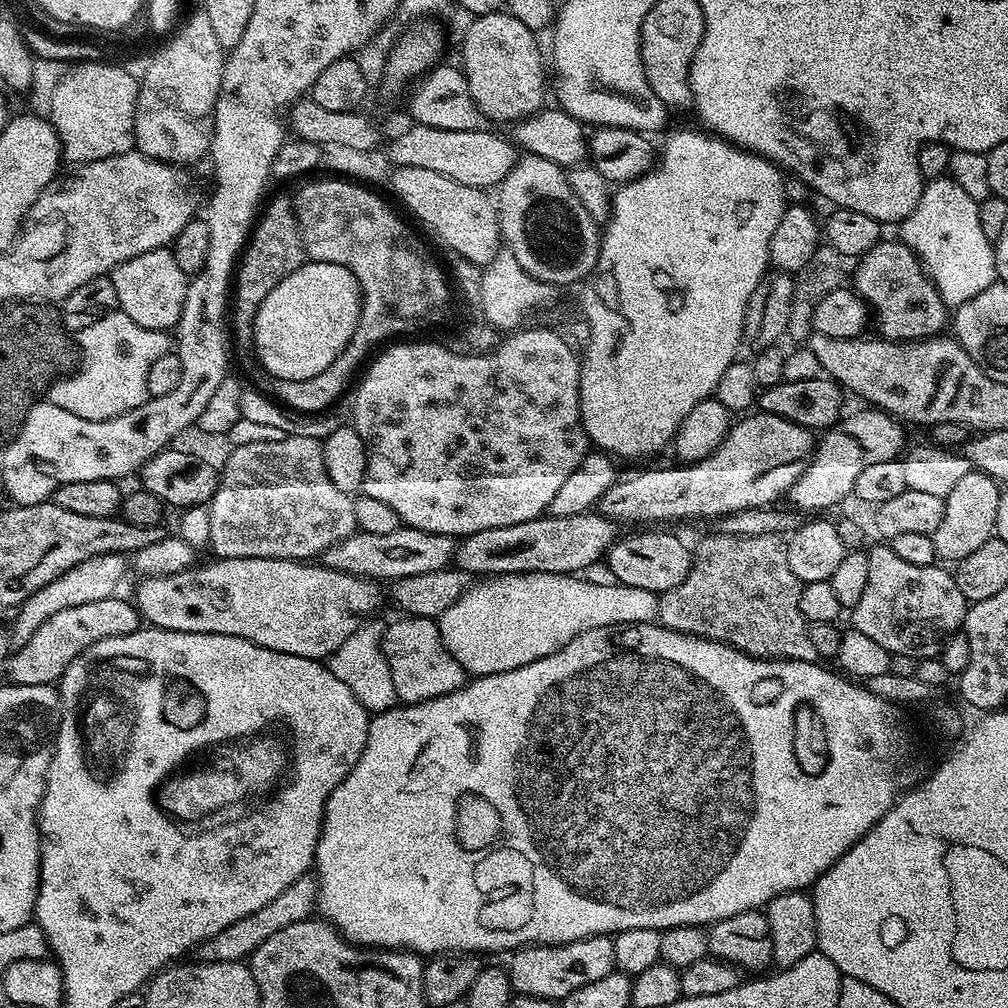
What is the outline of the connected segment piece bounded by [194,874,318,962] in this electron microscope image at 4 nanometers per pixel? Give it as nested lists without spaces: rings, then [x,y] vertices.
[[[305,874],[290,886],[286,886],[286,890],[282,890],[282,894],[278,894],[278,898],[274,898],[274,902],[266,902],[266,906],[262,906],[262,910],[258,910],[254,914],[246,914],[246,918],[238,918],[238,922],[234,922],[234,926],[226,926],[226,930],[222,930],[222,934],[214,934],[214,938],[196,945],[195,955],[200,955],[197,957],[203,962],[247,961],[252,952],[258,950],[258,946],[262,946],[262,942],[266,942],[266,938],[270,938],[270,934],[278,934],[278,930],[282,930],[282,926],[290,926],[294,922],[309,919],[317,909],[317,891],[317,877]]]

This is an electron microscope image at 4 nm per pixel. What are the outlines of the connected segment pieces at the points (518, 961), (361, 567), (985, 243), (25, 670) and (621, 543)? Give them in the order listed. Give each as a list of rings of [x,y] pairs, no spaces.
[[[591,936],[578,942],[565,944],[533,944],[515,949],[511,953],[512,961],[506,964],[506,971],[512,983],[513,993],[534,998],[562,1001],[566,994],[574,994],[598,978],[606,978],[616,968],[612,936]]]
[[[402,526],[391,534],[370,534],[357,532],[337,544],[331,544],[324,552],[322,563],[328,568],[342,570],[346,574],[365,576],[377,582],[395,582],[402,578],[414,578],[414,574],[430,574],[430,570],[442,570],[453,563],[457,537],[446,534],[430,534]]]
[[[945,174],[925,183],[918,206],[914,206],[908,217],[898,224],[900,243],[919,258],[942,302],[950,310],[962,306],[962,302],[970,302],[974,294],[982,294],[982,290],[998,280],[994,244],[982,230],[982,222],[978,219],[979,209],[978,201],[970,198],[970,194],[966,194],[958,182]]]
[[[117,594],[110,598],[102,598],[102,602],[85,602],[83,606],[70,606],[66,610],[58,610],[58,614],[50,614],[38,630],[34,630],[30,642],[15,649],[6,665],[7,679],[13,684],[22,686],[55,685],[65,670],[88,648],[102,638],[114,638],[118,634],[134,634],[142,626],[142,617],[131,599],[123,600]]]
[[[638,530],[634,536],[621,535],[606,553],[606,565],[612,571],[611,579],[618,584],[634,586],[638,590],[650,590],[657,594],[666,590],[674,590],[674,586],[682,586],[686,582],[686,574],[690,574],[693,549],[687,548],[672,532],[664,530]]]

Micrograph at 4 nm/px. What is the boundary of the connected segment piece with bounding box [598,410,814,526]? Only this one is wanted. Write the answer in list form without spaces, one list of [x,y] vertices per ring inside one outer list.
[[[753,411],[737,419],[729,428],[726,438],[704,460],[695,464],[681,463],[680,468],[648,468],[637,476],[617,479],[598,505],[599,515],[615,520],[617,525],[660,526],[663,520],[700,520],[703,516],[719,518],[747,508],[767,508],[783,501],[786,493],[798,482],[814,451],[814,436],[807,428],[798,426],[769,412]]]

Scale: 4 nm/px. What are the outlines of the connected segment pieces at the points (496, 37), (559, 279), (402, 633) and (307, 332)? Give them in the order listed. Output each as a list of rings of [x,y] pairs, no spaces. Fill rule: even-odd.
[[[506,10],[488,12],[471,22],[473,24],[465,30],[464,41],[460,44],[459,63],[476,109],[482,113],[485,121],[524,120],[545,107],[546,60],[540,57],[540,48],[536,45],[537,33],[522,26],[522,22],[518,22],[518,18]]]
[[[521,155],[511,168],[510,174],[498,185],[496,205],[501,239],[507,245],[510,243],[508,248],[512,256],[531,277],[562,288],[564,284],[581,283],[595,271],[600,255],[599,227],[571,190],[567,173],[556,163],[538,155]]]
[[[405,615],[382,632],[384,657],[390,666],[390,678],[394,678],[396,699],[401,705],[421,704],[434,698],[442,698],[466,683],[464,668],[446,650],[442,642],[440,625],[433,618]]]
[[[309,259],[302,267],[282,278],[282,282],[278,282],[278,286],[266,294],[266,302],[258,306],[252,327],[255,359],[260,359],[261,366],[269,372],[273,381],[313,378],[334,362],[350,342],[360,321],[360,301],[360,287],[350,270],[345,266]]]

